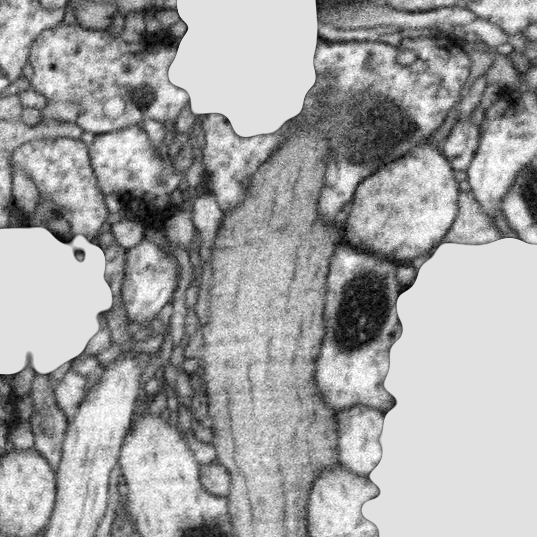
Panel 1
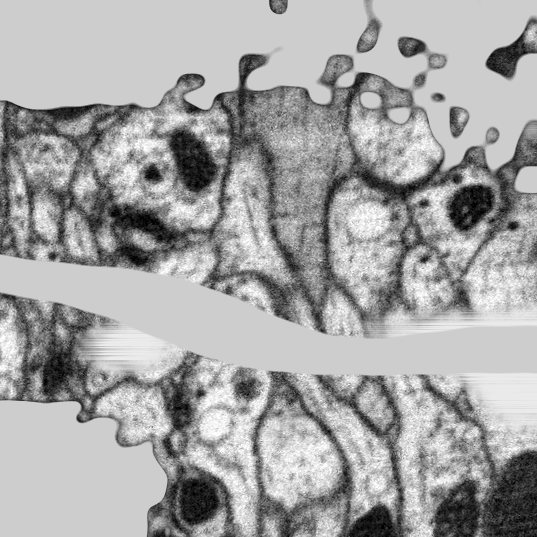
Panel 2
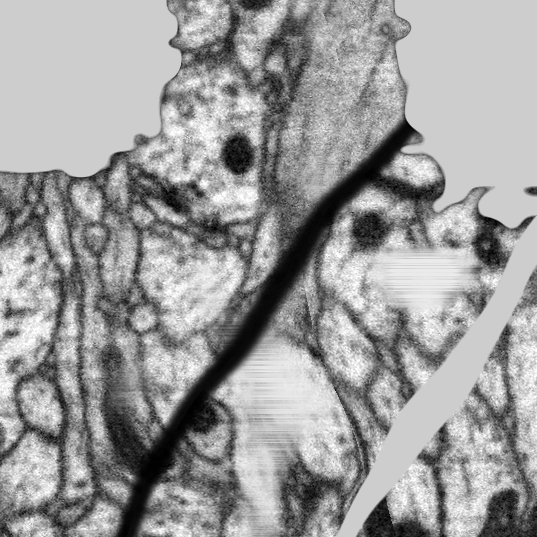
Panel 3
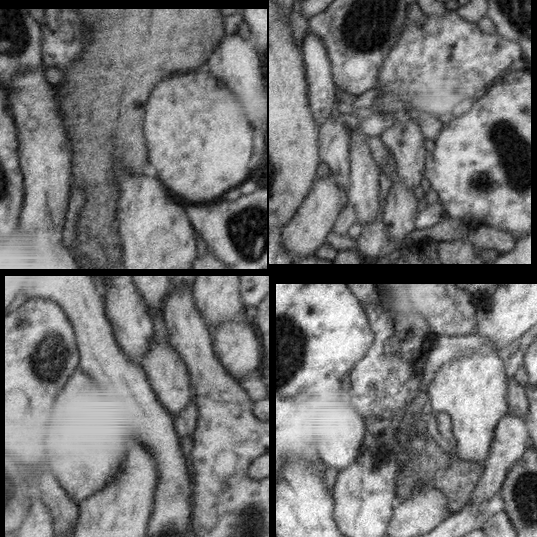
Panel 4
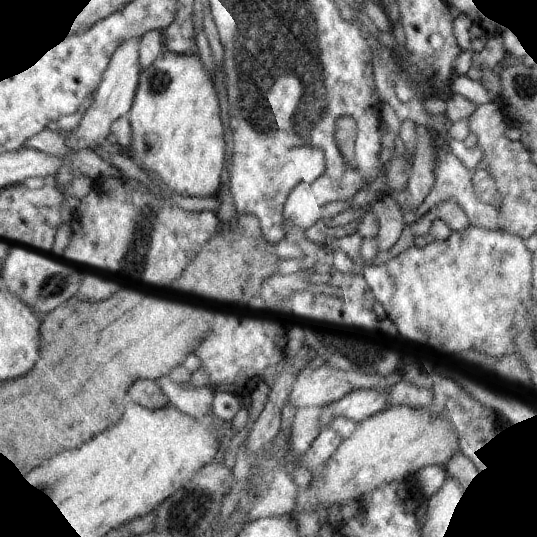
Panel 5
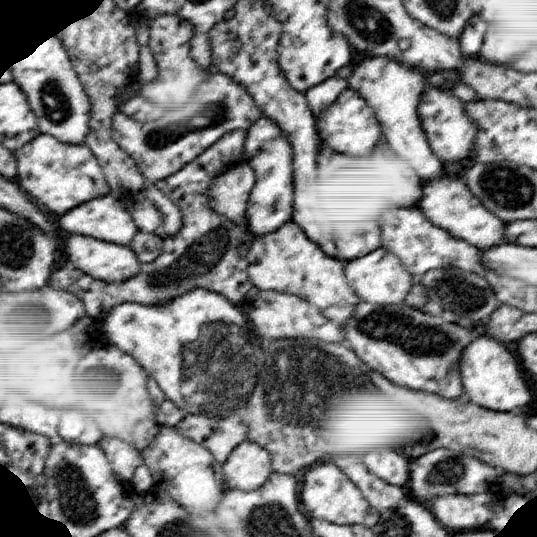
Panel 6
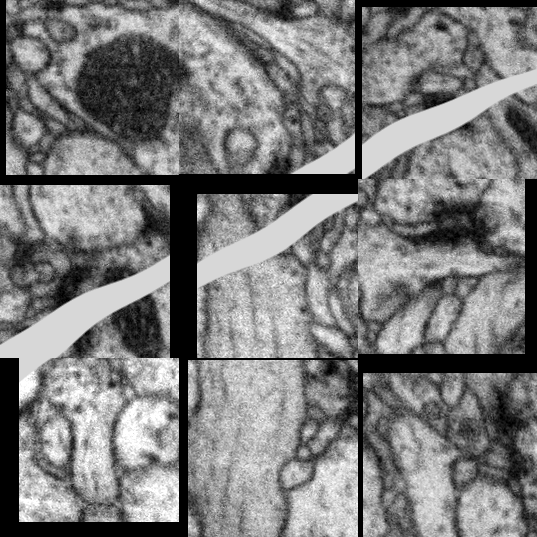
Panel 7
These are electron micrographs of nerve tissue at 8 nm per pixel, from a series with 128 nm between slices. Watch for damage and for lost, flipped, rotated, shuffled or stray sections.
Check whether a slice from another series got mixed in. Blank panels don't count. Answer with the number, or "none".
6

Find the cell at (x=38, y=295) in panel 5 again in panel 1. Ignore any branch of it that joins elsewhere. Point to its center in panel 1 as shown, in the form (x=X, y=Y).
(x=366, y=444)

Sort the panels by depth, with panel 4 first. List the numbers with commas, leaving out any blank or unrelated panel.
4, 2, 3, 1, 7, 5

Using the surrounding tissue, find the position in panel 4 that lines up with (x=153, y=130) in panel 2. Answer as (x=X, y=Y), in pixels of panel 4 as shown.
(x=480, y=135)

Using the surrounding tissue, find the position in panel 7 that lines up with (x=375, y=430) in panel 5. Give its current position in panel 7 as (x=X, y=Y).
(x=459, y=338)

